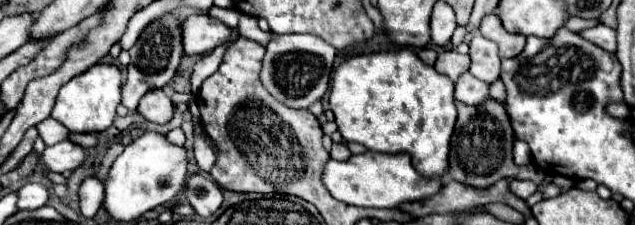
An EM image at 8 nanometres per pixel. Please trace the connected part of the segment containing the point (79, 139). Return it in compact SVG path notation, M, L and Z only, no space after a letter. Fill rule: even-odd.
M71 133L71 135L69 135L69 139L71 139L71 141L75 141L75 143L79 143L79 145L85 145L85 149L89 149L89 147L95 147L95 145L97 145L97 135L95 135L95 133L85 133L85 135Z

